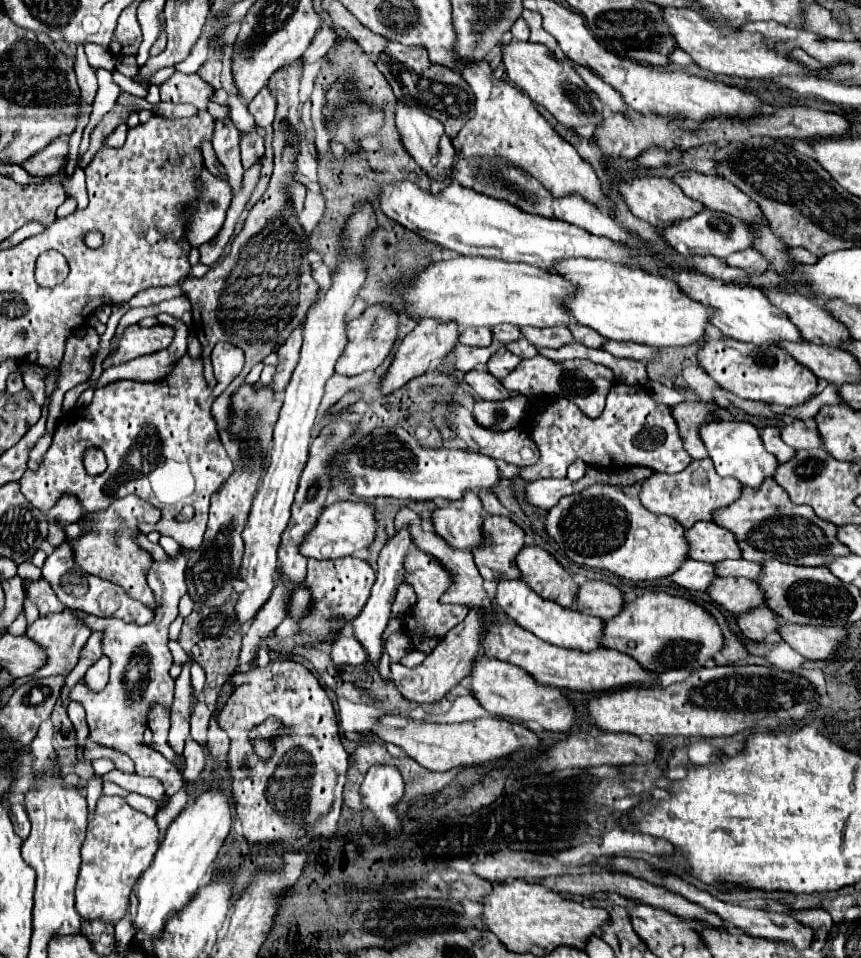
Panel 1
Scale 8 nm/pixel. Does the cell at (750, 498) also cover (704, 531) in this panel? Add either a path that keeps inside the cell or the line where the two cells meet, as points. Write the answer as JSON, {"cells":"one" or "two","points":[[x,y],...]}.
{"cells":"two","points":[[712,521],[718,524],[718,526],[726,528],[726,530],[732,532],[734,538],[736,539],[736,542],[739,544],[741,557]]}

